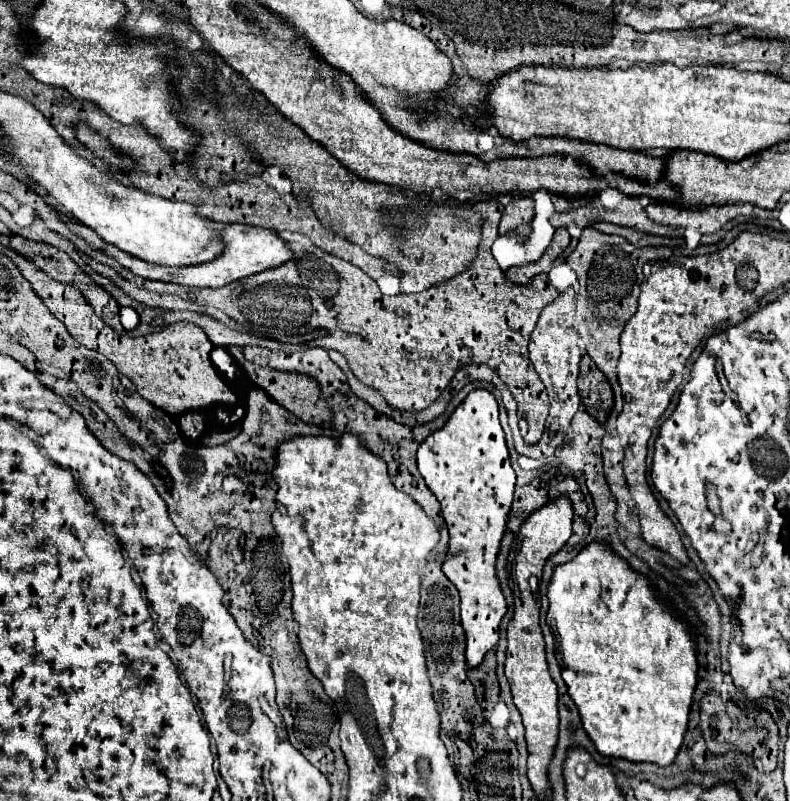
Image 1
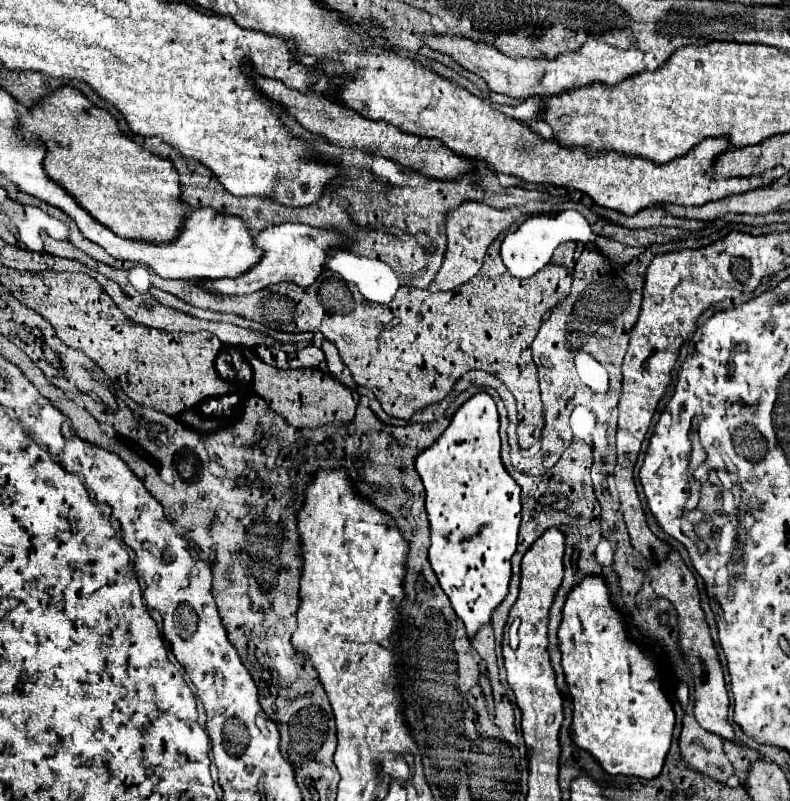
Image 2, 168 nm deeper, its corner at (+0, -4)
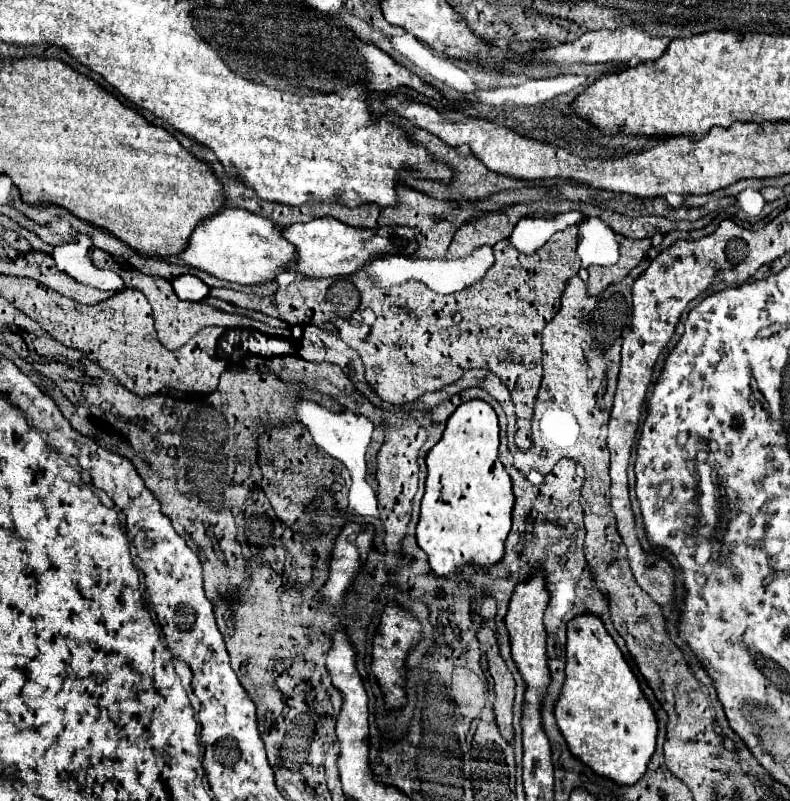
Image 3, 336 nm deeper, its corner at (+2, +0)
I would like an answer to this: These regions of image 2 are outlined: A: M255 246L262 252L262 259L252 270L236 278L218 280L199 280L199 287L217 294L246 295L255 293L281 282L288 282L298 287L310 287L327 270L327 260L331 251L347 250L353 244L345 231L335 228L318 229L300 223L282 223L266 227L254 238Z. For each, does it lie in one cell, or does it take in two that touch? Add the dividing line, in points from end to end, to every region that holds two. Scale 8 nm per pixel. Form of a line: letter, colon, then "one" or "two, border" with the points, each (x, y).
A: one

